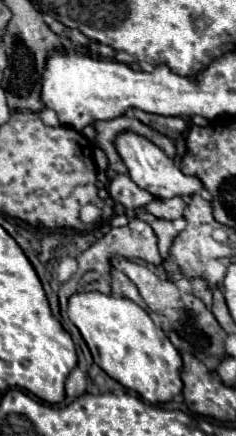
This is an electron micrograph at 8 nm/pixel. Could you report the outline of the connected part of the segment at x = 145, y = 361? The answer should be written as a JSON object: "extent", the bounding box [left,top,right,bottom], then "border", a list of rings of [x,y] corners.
{"extent":[67,292,183,404],"border":[[[77,292],[69,298],[67,316],[79,328],[95,364],[99,364],[121,386],[133,390],[151,404],[163,404],[181,394],[183,382],[179,370],[183,360],[179,350],[133,300],[101,292]]]}

